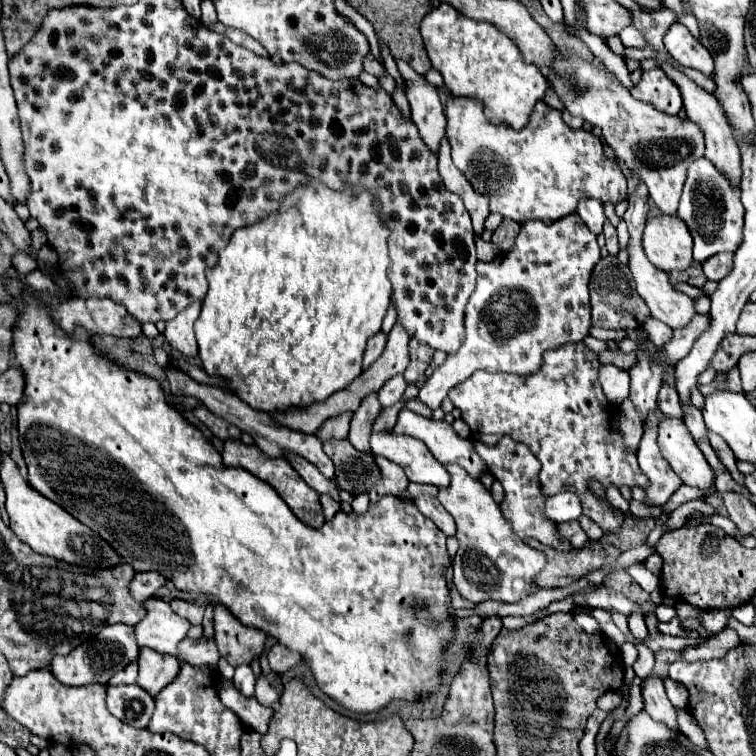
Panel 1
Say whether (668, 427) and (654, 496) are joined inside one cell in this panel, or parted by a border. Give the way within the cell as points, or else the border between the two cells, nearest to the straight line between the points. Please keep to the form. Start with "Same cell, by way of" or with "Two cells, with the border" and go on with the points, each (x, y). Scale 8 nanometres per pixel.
Two cells, with the border (664, 415), (658, 425), (657, 444), (663, 458), (675, 471), (675, 474), (679, 476)

